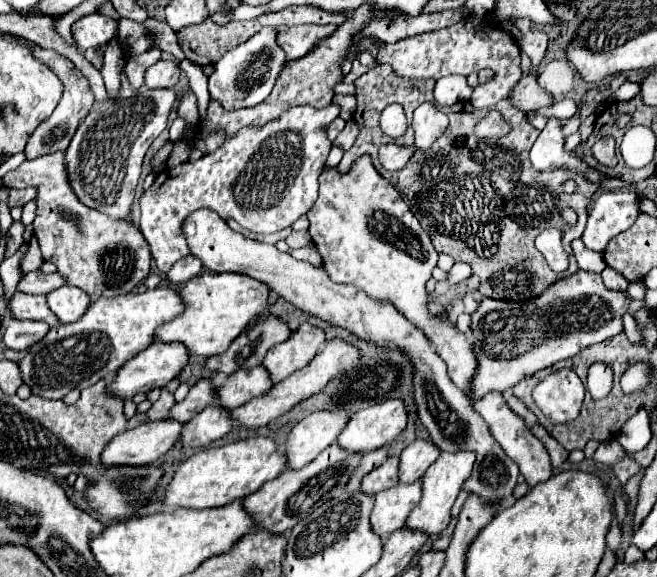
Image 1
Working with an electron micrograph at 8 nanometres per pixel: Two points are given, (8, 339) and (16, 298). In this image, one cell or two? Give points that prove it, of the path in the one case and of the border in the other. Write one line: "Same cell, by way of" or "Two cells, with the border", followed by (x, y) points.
Two cells, with the border (9, 315), (13, 319), (18, 319), (21, 321), (44, 321), (45, 323), (48, 323), (50, 325), (50, 328)

